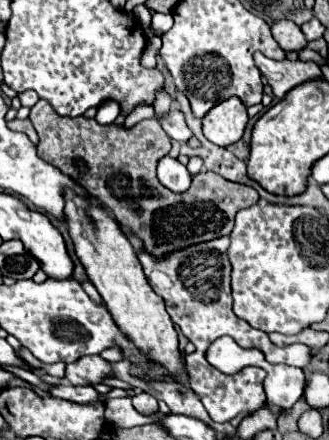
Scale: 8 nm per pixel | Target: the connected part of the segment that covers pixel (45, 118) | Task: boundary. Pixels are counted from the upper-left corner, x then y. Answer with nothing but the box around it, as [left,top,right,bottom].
[29,100,259,258]

